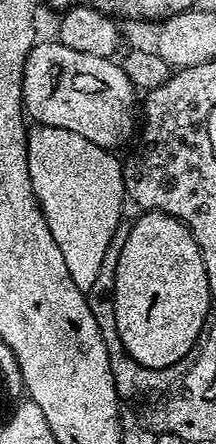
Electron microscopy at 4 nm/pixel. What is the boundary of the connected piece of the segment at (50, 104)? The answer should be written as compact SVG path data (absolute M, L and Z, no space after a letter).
M57 39L42 41L31 46L23 68L23 107L26 116L41 125L73 131L89 139L89 143L97 143L97 147L102 149L118 150L118 145L130 135L131 124L137 121L137 88L128 70L119 66L118 60L73 51L73 47L65 47Z

